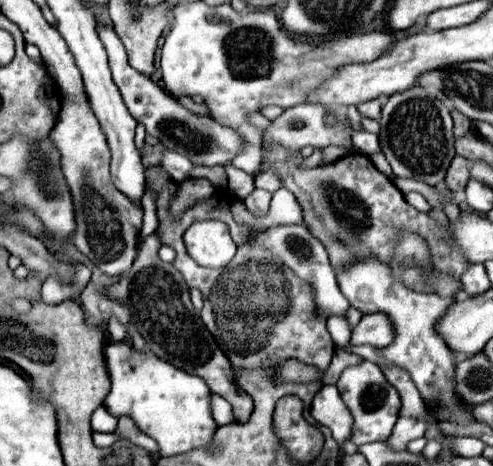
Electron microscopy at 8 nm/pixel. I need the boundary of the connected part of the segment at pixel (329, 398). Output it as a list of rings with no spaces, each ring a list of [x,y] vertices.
[[[323,386],[311,404],[311,416],[323,424],[329,426],[329,430],[333,432],[333,438],[337,440],[337,444],[341,446],[345,440],[349,440],[351,436],[351,428],[353,428],[353,416],[349,412],[349,408],[343,404],[337,386]]]

